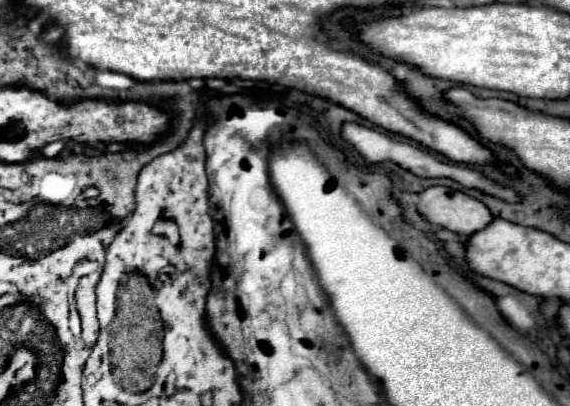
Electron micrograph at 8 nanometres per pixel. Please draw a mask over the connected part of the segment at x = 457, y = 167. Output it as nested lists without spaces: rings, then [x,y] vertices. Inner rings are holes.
[[[345,123],[343,125],[343,137],[369,161],[369,163],[379,163],[379,161],[393,161],[397,165],[401,165],[403,169],[411,171],[413,175],[417,177],[449,177],[457,183],[461,183],[463,187],[475,187],[475,189],[481,189],[485,193],[491,193],[499,199],[505,199],[505,201],[519,201],[519,195],[513,193],[511,189],[505,189],[505,187],[499,187],[497,183],[485,179],[483,175],[479,175],[477,171],[473,171],[473,168],[463,163],[453,163],[448,161],[447,163],[441,161],[428,151],[417,149],[413,145],[407,145],[407,143],[401,143],[401,141],[395,141],[391,137],[387,137],[385,133],[379,133],[375,129],[369,129],[369,127],[363,127],[363,125],[357,125],[357,123]]]

